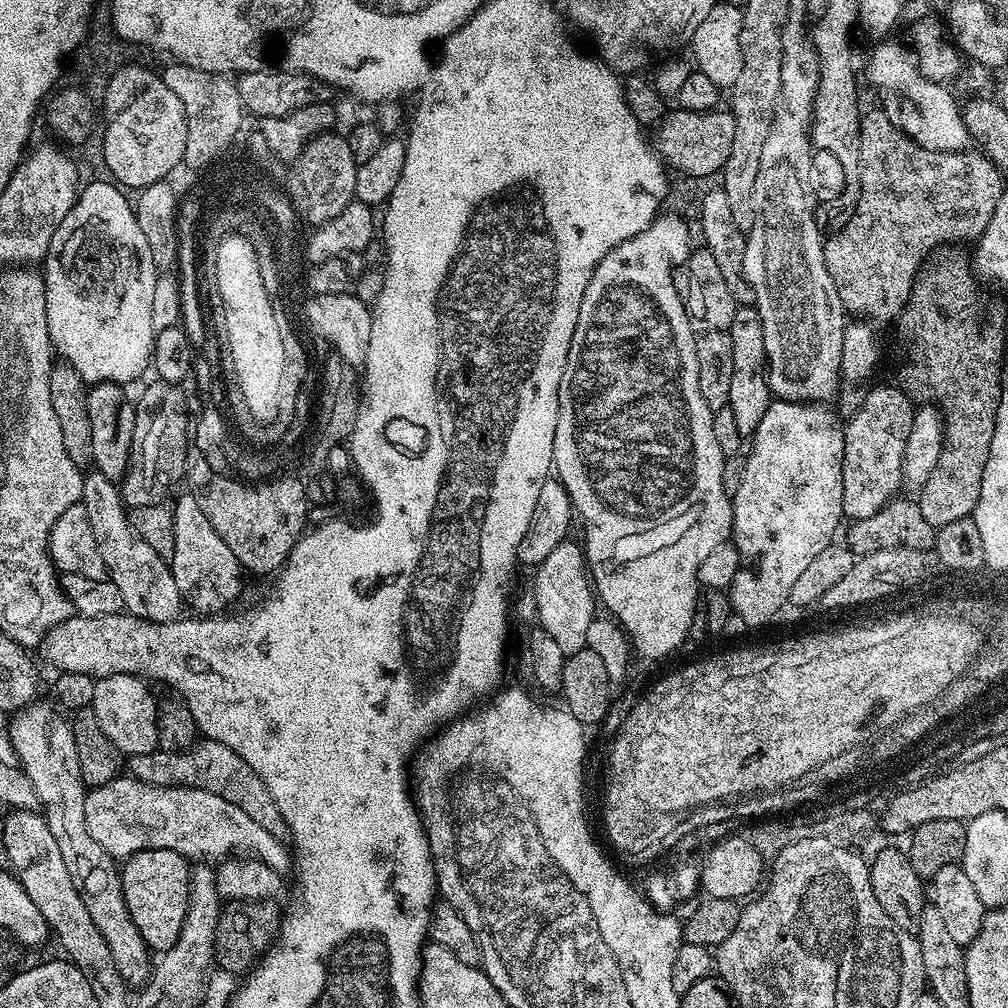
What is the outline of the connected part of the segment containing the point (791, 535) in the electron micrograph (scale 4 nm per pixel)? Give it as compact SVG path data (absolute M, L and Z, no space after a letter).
M773 399L769 403L766 414L762 414L762 422L758 422L758 430L750 437L750 448L752 453L747 453L745 462L745 477L742 478L742 486L739 487L737 496L732 498L732 535L736 548L740 552L742 566L734 574L730 589L732 611L744 624L752 628L760 628L768 624L772 619L779 617L785 603L789 601L788 595L794 586L794 582L806 571L806 565L811 562L826 546L837 539L836 531L840 528L840 520L845 519L842 510L842 462L844 461L844 428L827 412L827 407L815 406L810 402L793 402L790 400Z

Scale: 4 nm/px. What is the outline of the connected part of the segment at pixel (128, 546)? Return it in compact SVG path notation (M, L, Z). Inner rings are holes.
M101 472L87 473L81 503L86 506L98 552L107 566L109 579L122 595L125 611L150 622L173 623L181 615L184 601L174 581L171 565L134 531L117 483Z

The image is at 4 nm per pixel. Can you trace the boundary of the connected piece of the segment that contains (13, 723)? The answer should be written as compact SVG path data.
M33 702L16 712L8 721L8 733L19 767L32 783L37 801L41 804L52 800L52 804L60 804L60 800L72 800L72 796L80 796L85 788L80 777L78 750L71 723L67 719L63 720L59 716L61 713L51 703L40 703Z

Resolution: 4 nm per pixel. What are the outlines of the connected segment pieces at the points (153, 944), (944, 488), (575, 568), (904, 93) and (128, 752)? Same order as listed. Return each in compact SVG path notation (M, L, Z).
M147 848L123 861L120 876L129 916L148 948L156 954L170 950L178 942L188 909L189 861L174 850Z
M948 252L945 256L940 256L936 260L936 269L933 272L925 271L912 285L912 296L904 311L898 317L895 325L896 332L900 335L900 340L904 343L904 365L900 368L899 387L904 389L908 399L920 406L931 406L937 409L942 417L944 431L944 445L941 454L938 455L938 462L933 473L926 479L926 484L918 490L918 503L922 510L922 518L930 522L934 529L946 526L946 522L958 522L958 518L966 518L975 513L978 506L978 494L982 494L982 474L986 470L986 462L990 458L990 442L994 438L994 422L998 414L998 402L1000 401L1000 359L1004 356L1004 312L1000 309L1000 304L992 300L988 304L988 309L984 312L984 304L980 301L980 292L976 289L973 273L970 271L969 261L964 261L964 256L960 252Z
M565 542L554 546L554 550L550 550L550 554L546 554L546 558L535 569L536 616L540 619L537 620L539 627L544 628L546 634L550 634L550 638L554 638L554 642L558 642L565 657L578 654L578 650L586 647L586 630L598 612L598 604L594 599L594 588L590 583L590 573L586 567L586 553L579 543L572 543Z
M884 44L872 52L872 65L868 76L880 87L882 111L890 122L900 128L916 144L932 152L961 151L970 137L963 121L961 105L944 84L926 79L916 66L915 59L909 58L907 47L900 44Z
M102 676L96 680L92 709L102 726L102 734L114 742L114 746L125 757L145 756L157 751L158 709L152 692L139 676Z

